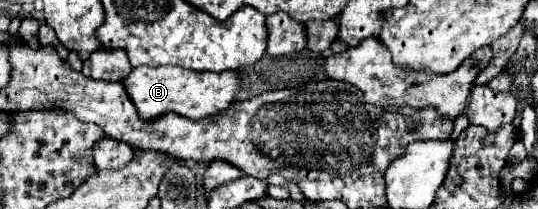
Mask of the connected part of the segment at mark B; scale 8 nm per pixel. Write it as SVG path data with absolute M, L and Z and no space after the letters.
M136 67L130 71L128 77L120 81L136 105L136 111L142 121L152 123L164 113L176 113L188 119L202 119L208 115L216 115L228 105L232 105L240 77L238 73L192 73L190 69L176 69L176 67Z

